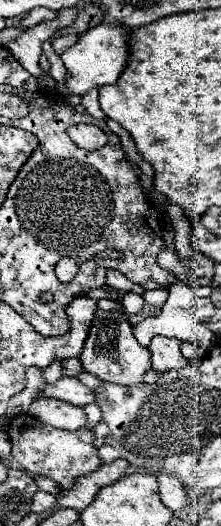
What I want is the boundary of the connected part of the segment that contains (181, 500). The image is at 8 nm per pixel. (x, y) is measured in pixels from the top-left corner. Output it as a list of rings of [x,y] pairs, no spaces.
[[[159,474],[157,482],[159,482],[159,496],[167,508],[181,510],[187,504],[187,494],[181,480],[169,474]]]

